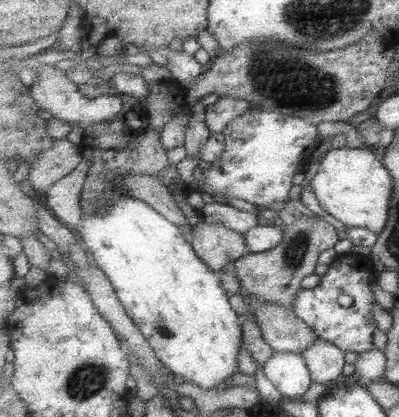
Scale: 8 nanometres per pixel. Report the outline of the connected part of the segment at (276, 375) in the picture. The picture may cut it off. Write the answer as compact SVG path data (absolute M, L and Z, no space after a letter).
M274 351L264 366L264 374L283 396L293 399L303 397L313 383L305 358L299 353Z

